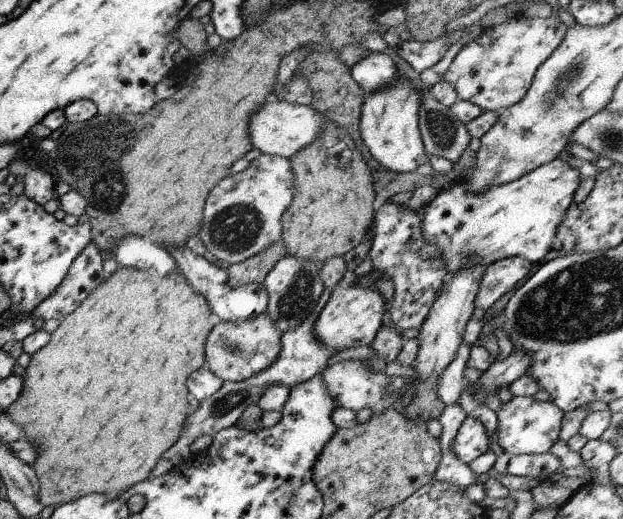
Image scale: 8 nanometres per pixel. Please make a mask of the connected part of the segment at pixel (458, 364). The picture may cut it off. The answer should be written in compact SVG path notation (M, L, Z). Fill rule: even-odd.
M464 341L462 342L458 347L455 359L437 379L437 389L435 391L437 391L439 401L443 401L446 406L457 402L461 392L466 388L467 380L463 375L463 371L467 367L471 345L467 345Z

